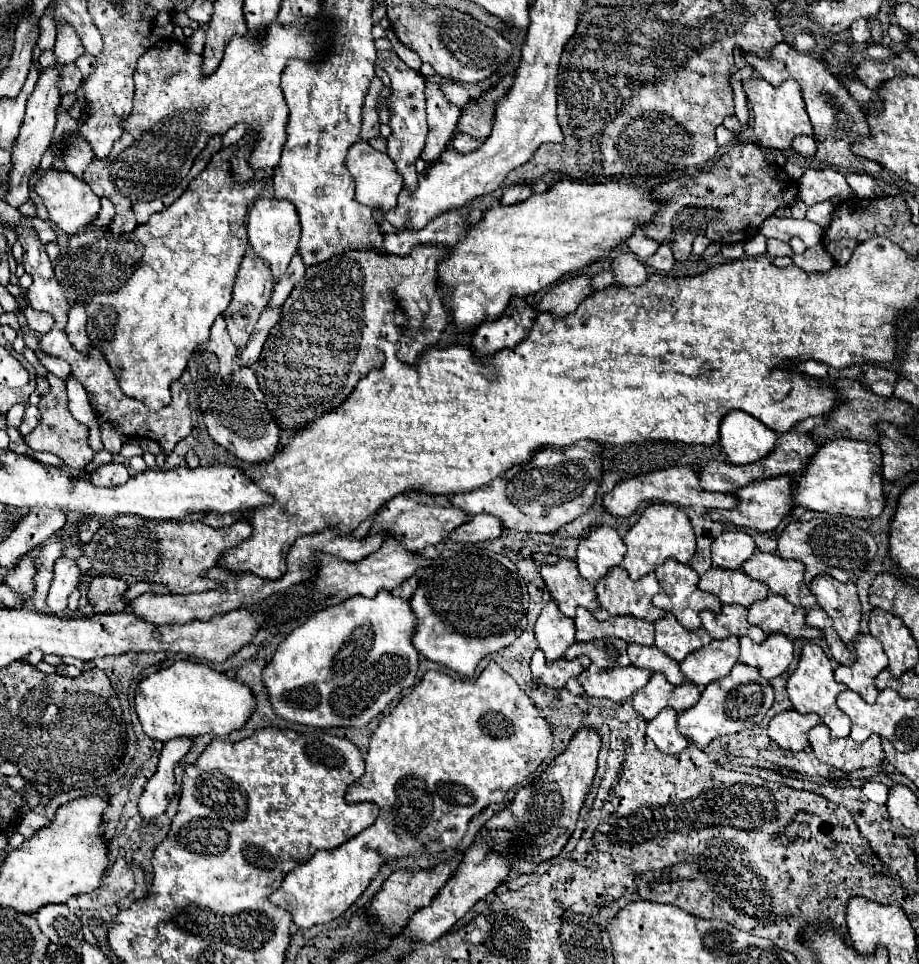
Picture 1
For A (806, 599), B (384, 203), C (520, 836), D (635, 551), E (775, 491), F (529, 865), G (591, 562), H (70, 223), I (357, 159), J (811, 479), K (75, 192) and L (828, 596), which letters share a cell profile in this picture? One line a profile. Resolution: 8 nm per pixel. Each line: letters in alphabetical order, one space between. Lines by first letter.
A
B I
C F
D
E
G
H K
J
L

